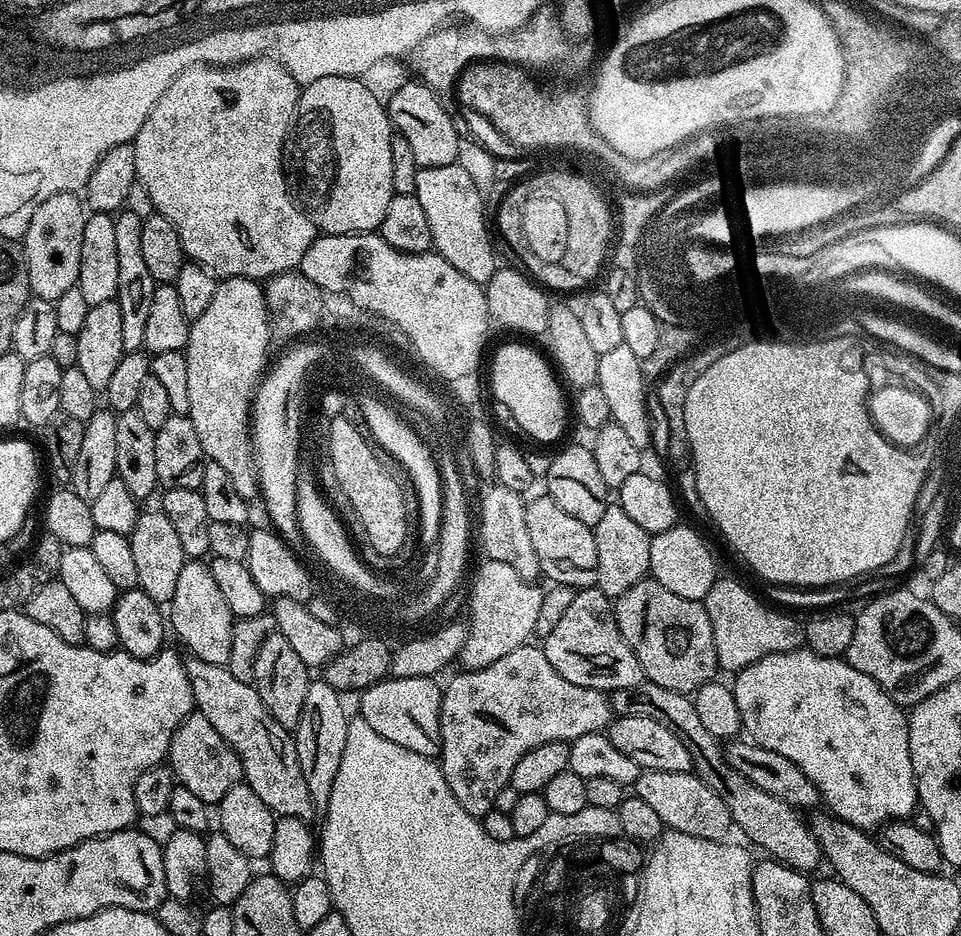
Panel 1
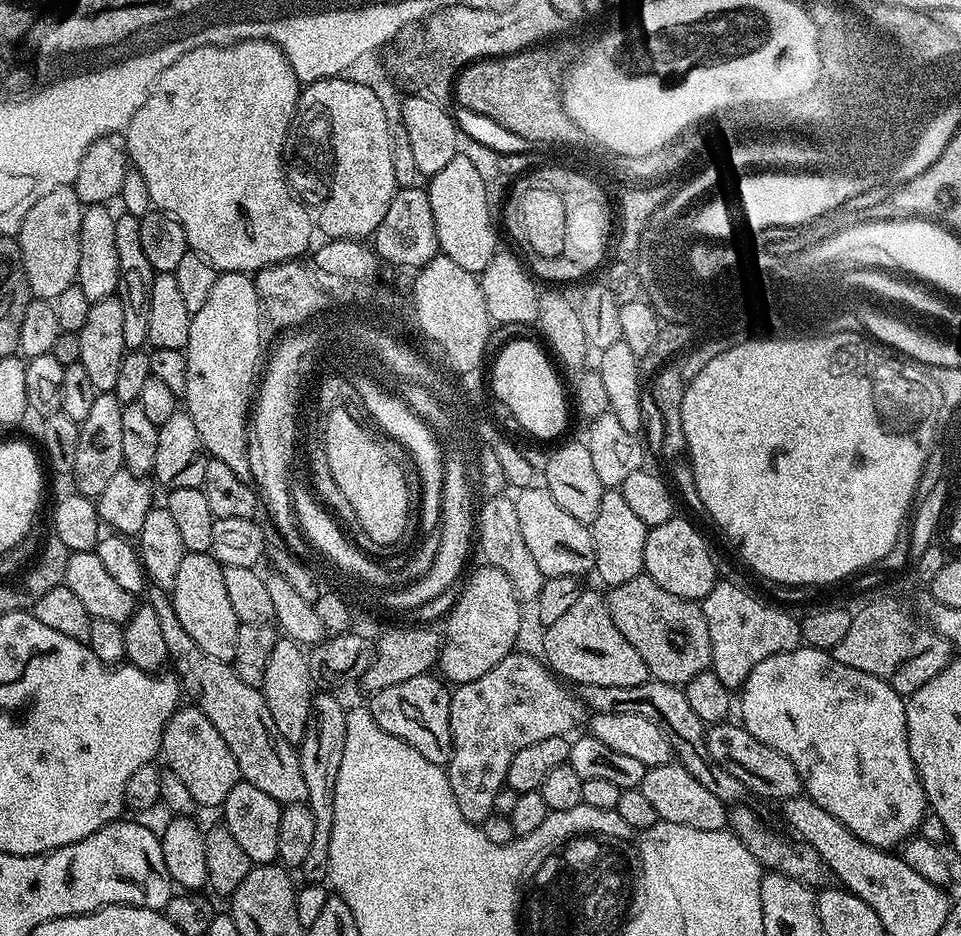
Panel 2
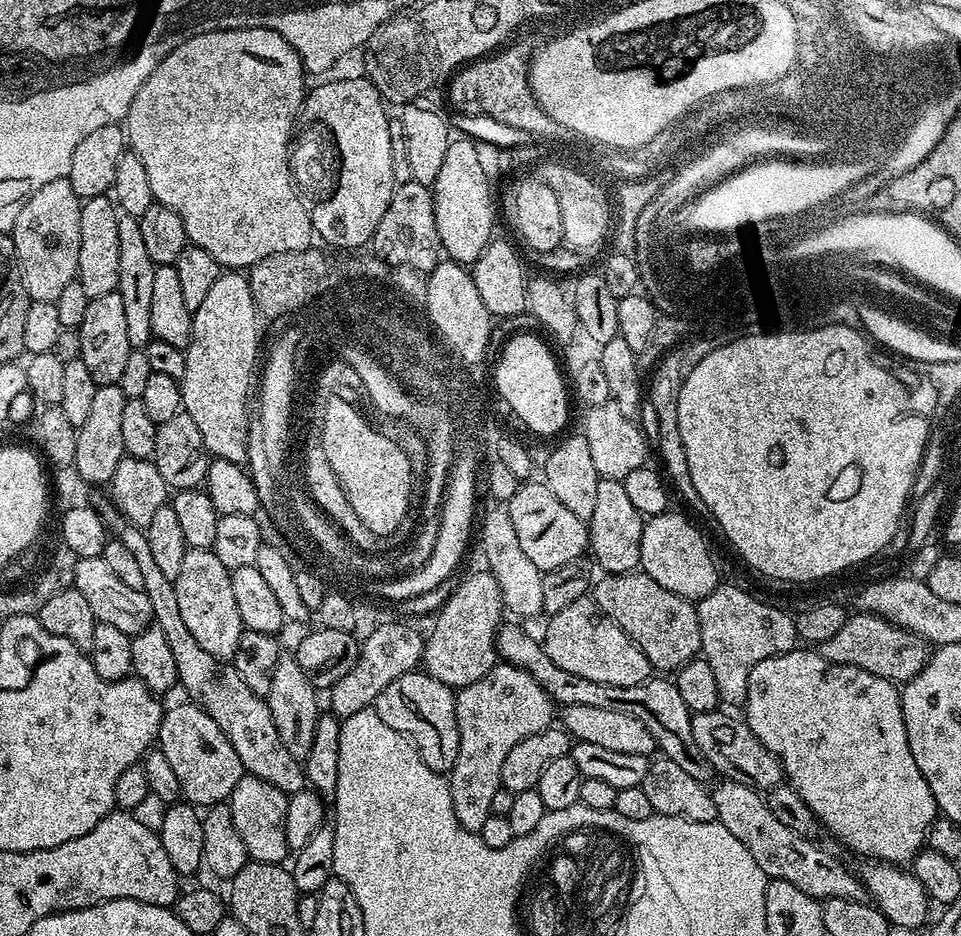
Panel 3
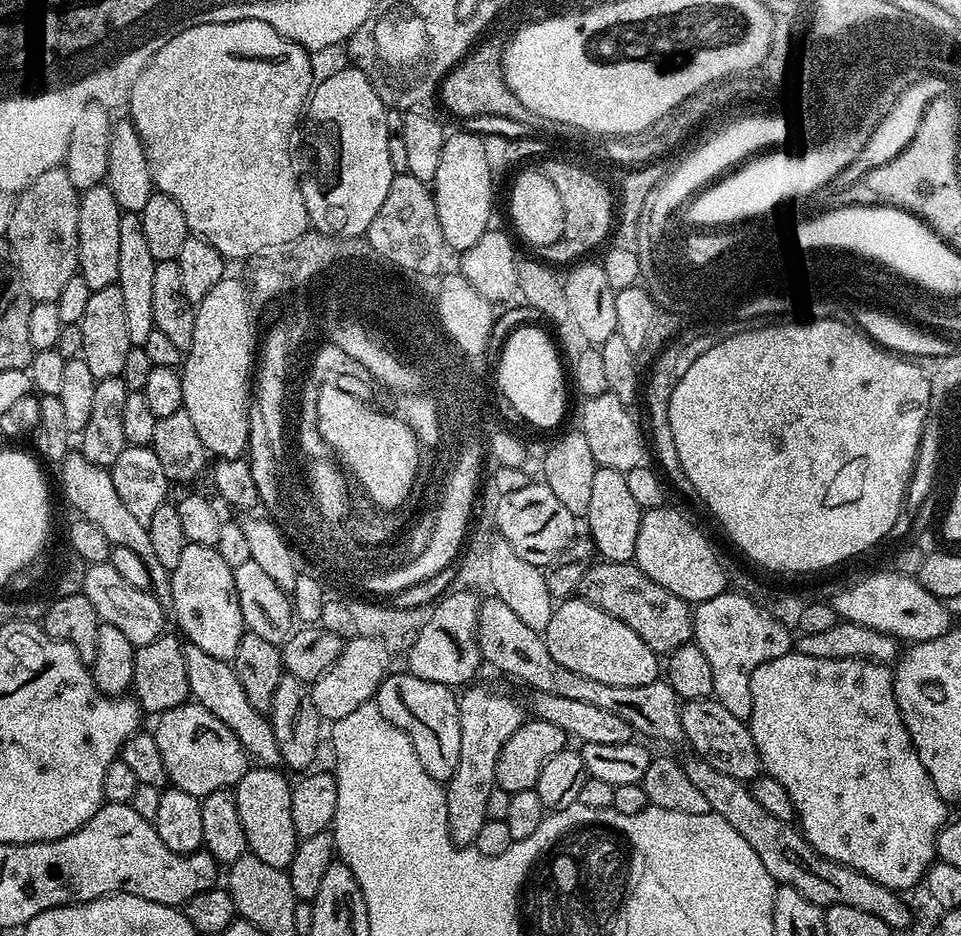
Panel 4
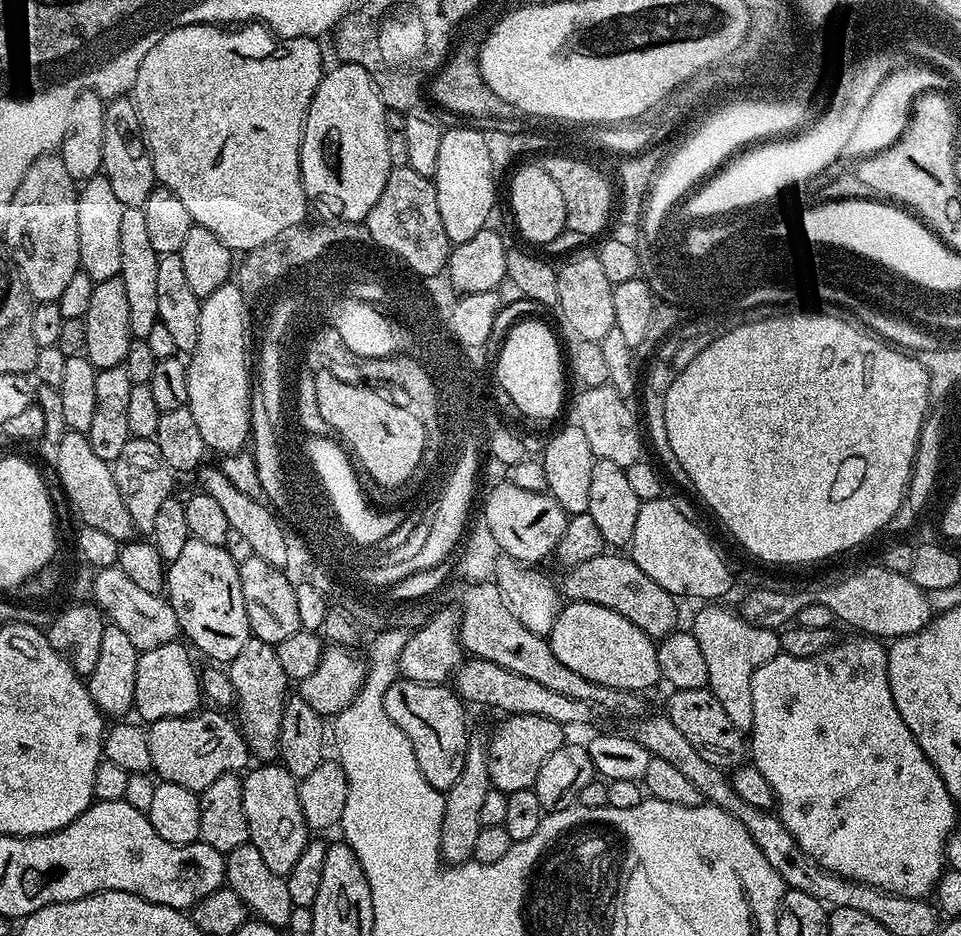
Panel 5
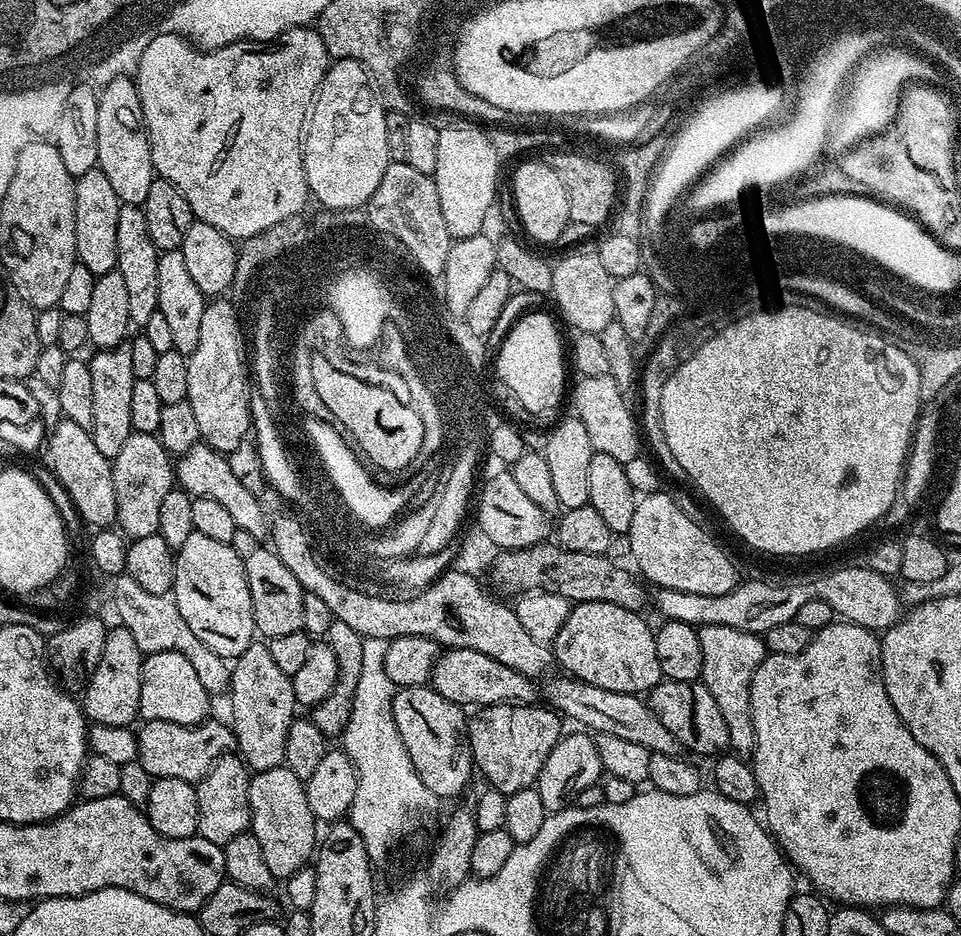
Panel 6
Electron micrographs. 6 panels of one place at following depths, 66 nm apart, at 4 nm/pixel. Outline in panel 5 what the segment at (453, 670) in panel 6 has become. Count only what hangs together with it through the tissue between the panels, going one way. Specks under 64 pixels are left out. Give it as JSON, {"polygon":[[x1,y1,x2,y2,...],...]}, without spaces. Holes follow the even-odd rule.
{"polygon":[[468,658,461,663,454,673,454,691,461,700,472,704,485,704,488,708,497,708,500,714,538,714,538,718,550,718,550,722,558,722,561,726,568,724,584,724,594,712,593,705,566,698,566,694,558,694,534,682,534,678,522,678,522,674,514,674,514,670,505,670,502,666,494,666,494,662]]}

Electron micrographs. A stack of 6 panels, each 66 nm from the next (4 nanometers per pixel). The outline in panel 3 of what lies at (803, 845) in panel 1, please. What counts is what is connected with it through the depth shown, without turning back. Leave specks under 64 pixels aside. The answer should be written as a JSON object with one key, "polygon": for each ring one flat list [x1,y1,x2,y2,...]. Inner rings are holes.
{"polygon":[[501,623,496,632,496,651,499,659,505,664,513,664,526,670,546,690,557,705,563,706,598,706,601,710,622,710,622,714,634,714,646,730,656,739,656,747,663,759,682,766,690,778,708,782,714,776,714,769,708,759,698,750,698,742,694,742,692,726,693,712,682,702,682,694,678,694,678,686,671,679,649,678,638,686,610,686,602,682,590,682,590,678,581,678,579,674,570,674,570,670,562,670,562,666,554,666,550,662,550,654,546,654,543,643,536,640,524,628,516,624]]}

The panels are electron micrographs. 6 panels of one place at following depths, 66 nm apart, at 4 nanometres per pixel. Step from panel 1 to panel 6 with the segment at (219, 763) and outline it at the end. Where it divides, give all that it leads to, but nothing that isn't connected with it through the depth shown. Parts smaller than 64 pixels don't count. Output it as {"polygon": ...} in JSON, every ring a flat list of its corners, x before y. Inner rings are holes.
{"polygon":[[215,718,203,720,191,728,178,726,178,722,145,720,136,732,138,738,138,763,146,774,155,779,182,778,198,782,218,762,218,758,229,755,236,747,236,737,227,723,219,724]]}

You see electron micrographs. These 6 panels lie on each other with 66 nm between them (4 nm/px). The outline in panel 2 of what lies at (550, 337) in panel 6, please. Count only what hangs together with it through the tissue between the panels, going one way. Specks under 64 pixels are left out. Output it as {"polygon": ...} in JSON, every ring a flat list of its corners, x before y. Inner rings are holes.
{"polygon":[[512,340,497,354,496,361,490,364,490,392,508,408,517,425,521,424,530,435,537,436,537,441,545,442,563,434,568,424,570,400,564,397,564,384,556,373,557,365,537,344,532,340]]}

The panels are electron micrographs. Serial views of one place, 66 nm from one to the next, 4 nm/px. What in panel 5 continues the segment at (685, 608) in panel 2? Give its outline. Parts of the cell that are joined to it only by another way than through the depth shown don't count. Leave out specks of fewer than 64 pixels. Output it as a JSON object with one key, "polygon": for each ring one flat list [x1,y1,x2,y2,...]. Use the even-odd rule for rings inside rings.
{"polygon":[[605,554,598,558,586,558,586,562,567,569,563,575,562,592,569,601,606,606,622,614,622,618,630,618,630,622,634,622,638,630,653,638,663,638,677,631,677,597,662,590,662,586,658,586,658,582,654,582,650,574,642,574,639,566,627,555]]}

